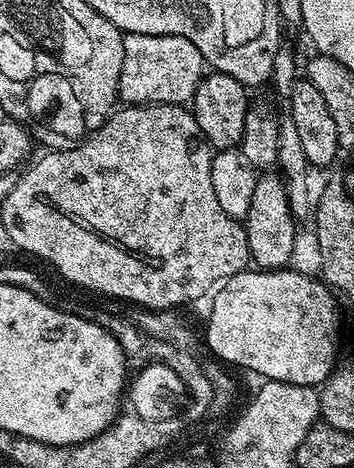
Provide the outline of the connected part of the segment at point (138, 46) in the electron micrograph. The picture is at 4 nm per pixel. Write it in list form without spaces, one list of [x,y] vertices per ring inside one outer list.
[[[126,33],[121,38],[121,70],[119,71],[119,87],[117,96],[125,105],[180,105],[192,102],[195,91],[199,87],[201,78],[206,72],[207,66],[199,55],[199,47],[191,43],[191,39],[183,39],[179,35],[139,35],[138,33]]]

